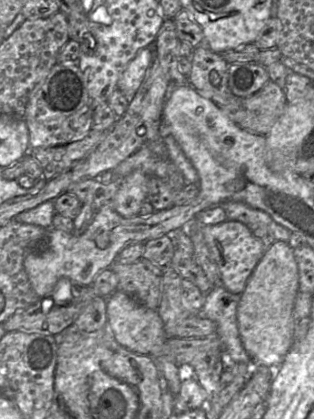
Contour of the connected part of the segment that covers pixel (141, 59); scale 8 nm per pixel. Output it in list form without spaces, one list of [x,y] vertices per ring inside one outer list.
[[[156,41],[142,49],[129,63],[122,73],[117,88],[131,101],[143,83],[149,68],[154,61],[153,46],[157,48]]]

